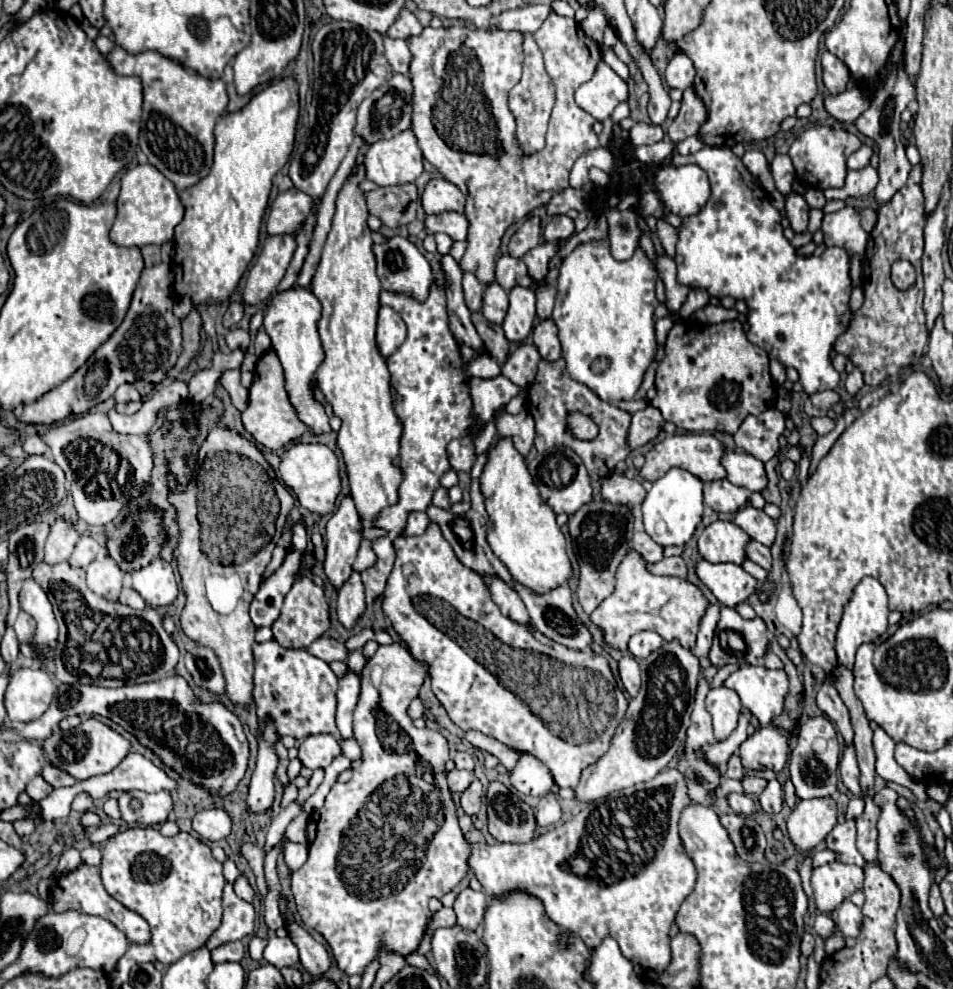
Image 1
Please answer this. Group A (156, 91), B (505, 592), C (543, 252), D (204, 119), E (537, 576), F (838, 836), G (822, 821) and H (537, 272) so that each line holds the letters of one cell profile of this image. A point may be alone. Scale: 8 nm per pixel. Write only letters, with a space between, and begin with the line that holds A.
A D
B
C H
E
F
G

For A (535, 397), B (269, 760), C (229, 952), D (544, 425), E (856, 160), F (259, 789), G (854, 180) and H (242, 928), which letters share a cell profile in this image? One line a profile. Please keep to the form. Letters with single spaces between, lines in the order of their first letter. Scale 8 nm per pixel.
A D
B F
C
E
G
H

